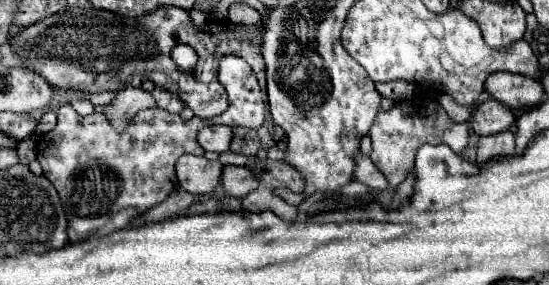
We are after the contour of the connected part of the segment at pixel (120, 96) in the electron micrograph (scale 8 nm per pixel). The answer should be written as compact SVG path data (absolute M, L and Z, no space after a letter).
M126 87L114 93L114 99L102 107L102 113L106 117L110 117L110 123L114 125L114 129L118 129L118 133L124 133L132 121L132 117L140 111L140 109L148 109L154 107L154 97L140 89L140 87Z

